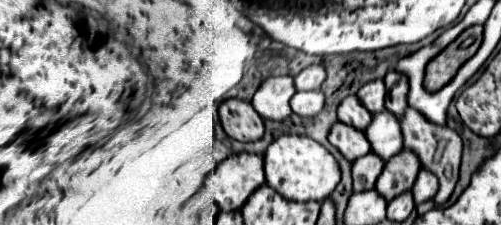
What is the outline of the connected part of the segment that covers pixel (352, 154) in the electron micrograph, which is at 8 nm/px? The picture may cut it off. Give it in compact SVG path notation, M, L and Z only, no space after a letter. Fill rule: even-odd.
M342 121L334 123L328 139L330 139L330 143L334 147L340 149L340 153L348 161L356 161L358 157L370 153L370 141L366 139L366 133L356 129L356 127L352 127L352 125L346 125Z

